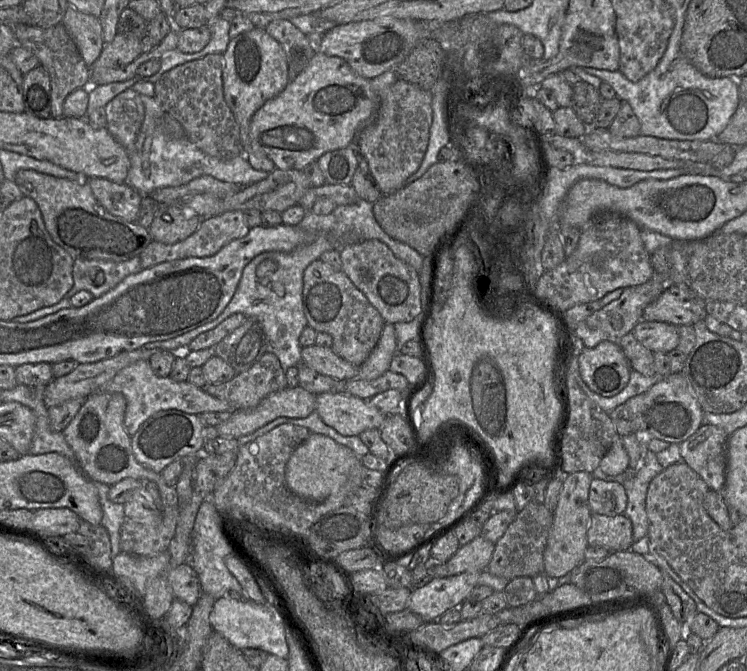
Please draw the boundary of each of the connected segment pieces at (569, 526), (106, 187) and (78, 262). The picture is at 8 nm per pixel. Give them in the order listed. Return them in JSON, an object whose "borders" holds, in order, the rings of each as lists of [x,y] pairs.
{"borders":[[[[580,471],[563,476],[558,504],[553,512],[553,522],[544,550],[544,573],[550,579],[558,579],[570,573],[583,561],[587,549],[587,532],[591,520],[588,496],[590,484],[593,480],[592,473]]],[[[84,178],[97,201],[112,215],[137,222],[143,195],[125,183],[103,178]]],[[[139,256],[126,261],[74,259],[73,287],[65,298],[71,299],[81,290],[98,298],[116,287],[127,276],[142,270]]]]}

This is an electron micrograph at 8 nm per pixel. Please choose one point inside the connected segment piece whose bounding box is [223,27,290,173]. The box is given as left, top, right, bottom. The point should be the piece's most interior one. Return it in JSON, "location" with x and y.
{"location":[255,70]}

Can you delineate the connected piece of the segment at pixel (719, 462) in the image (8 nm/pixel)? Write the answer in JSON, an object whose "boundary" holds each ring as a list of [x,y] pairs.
{"boundary":[[[702,424],[694,434],[679,444],[682,461],[715,492],[722,492],[726,481],[728,437],[721,428]]]}

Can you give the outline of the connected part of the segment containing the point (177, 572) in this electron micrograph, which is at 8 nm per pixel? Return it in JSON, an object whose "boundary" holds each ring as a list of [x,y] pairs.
{"boundary":[[[183,563],[171,569],[167,575],[167,581],[175,599],[180,599],[192,607],[197,603],[201,595],[201,585],[189,563]]]}

